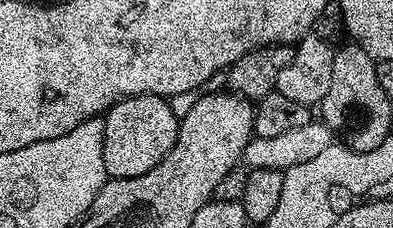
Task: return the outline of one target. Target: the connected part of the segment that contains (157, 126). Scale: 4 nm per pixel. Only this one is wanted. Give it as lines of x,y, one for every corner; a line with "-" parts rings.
146,93
121,98
102,114
102,119
105,171
108,178
113,178
136,177
153,171
153,167
169,155
177,139
181,117
168,98

